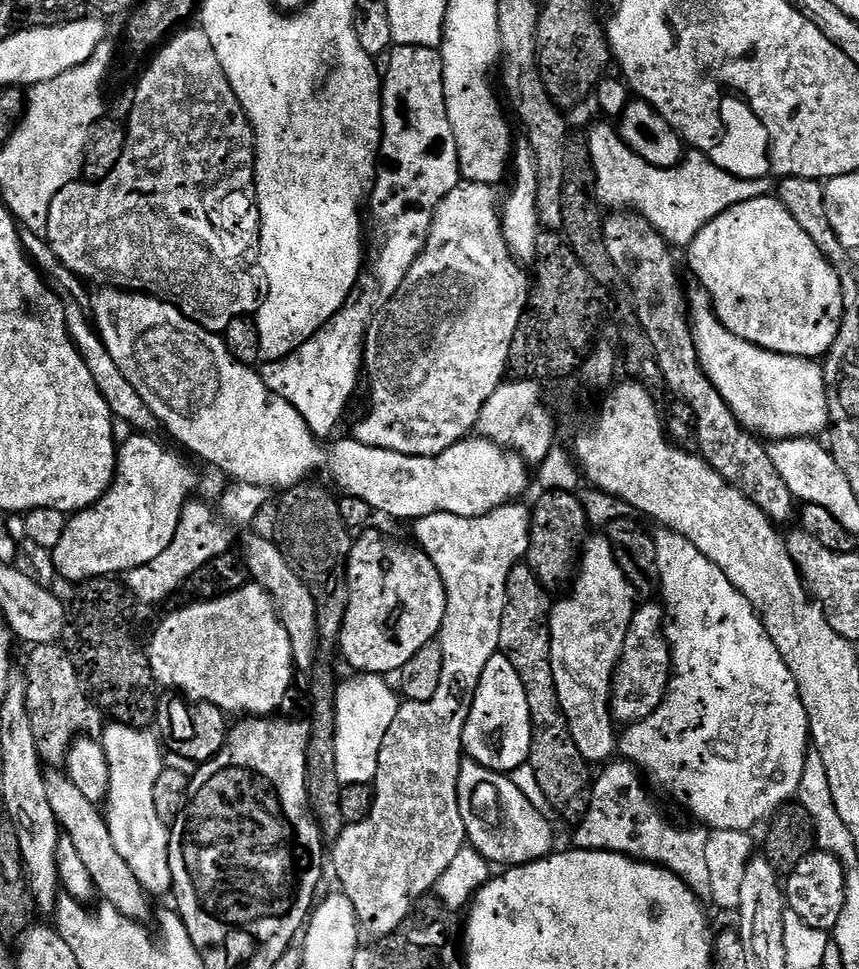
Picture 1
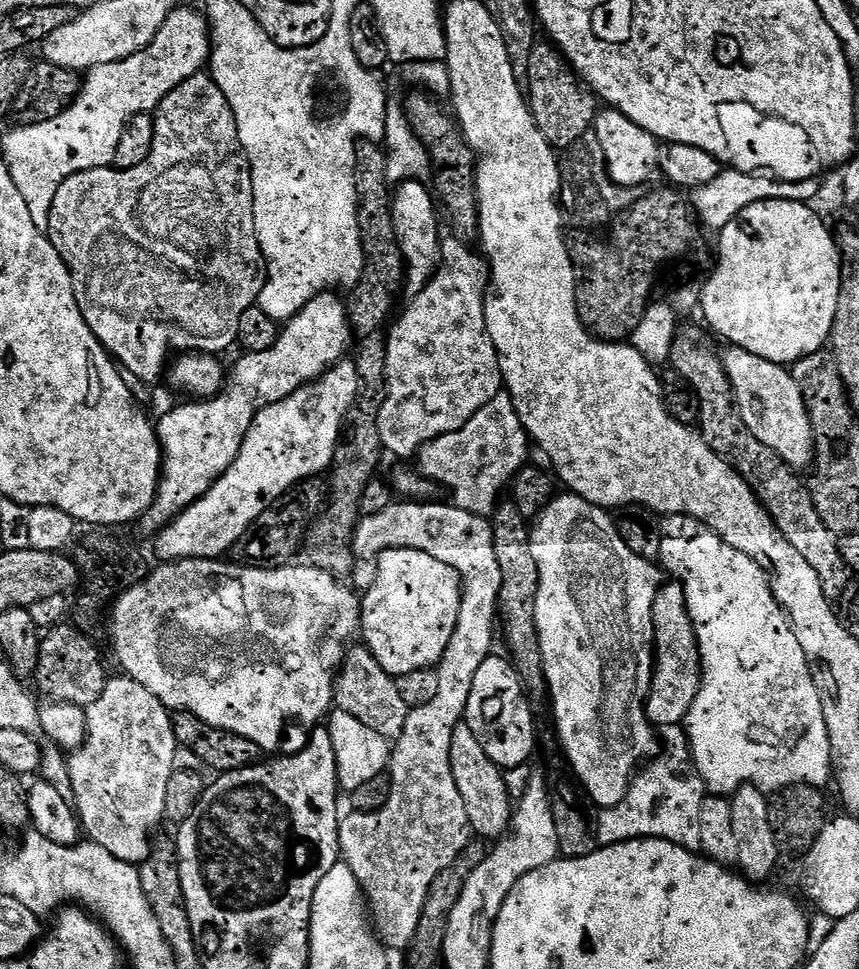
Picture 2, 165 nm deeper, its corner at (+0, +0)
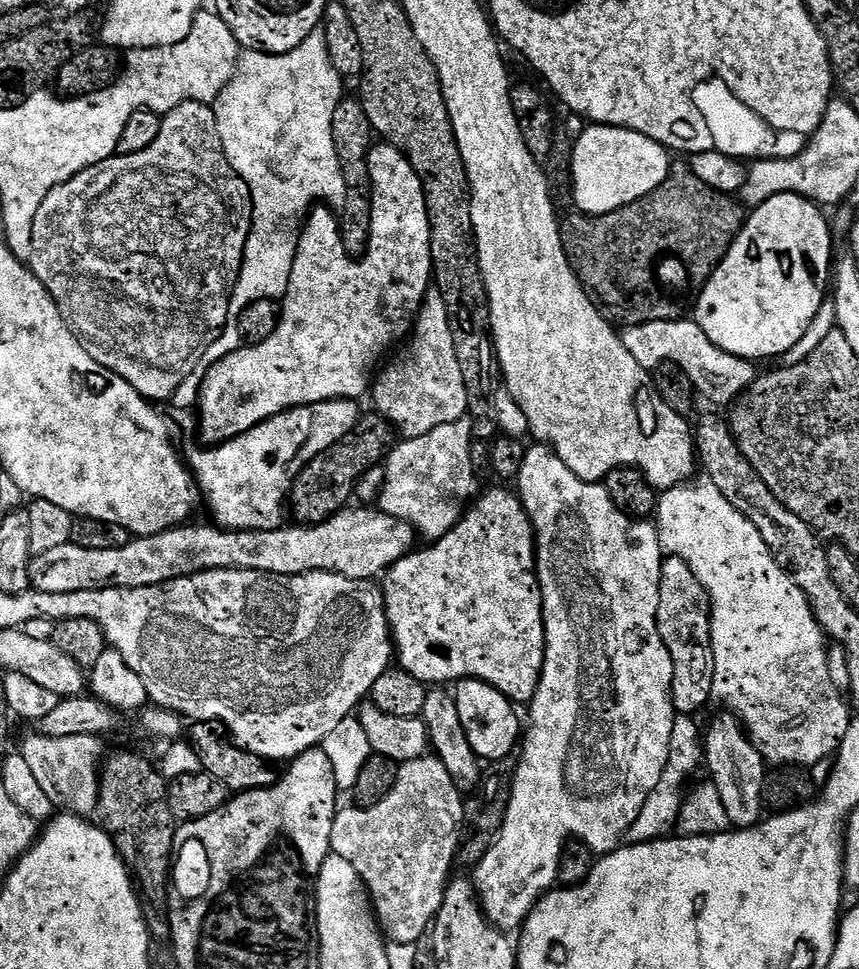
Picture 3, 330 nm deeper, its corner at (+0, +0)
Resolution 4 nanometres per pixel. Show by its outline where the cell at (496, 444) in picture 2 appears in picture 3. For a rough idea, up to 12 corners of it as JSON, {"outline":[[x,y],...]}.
{"outline":[[468,418],[401,439],[379,511],[421,537],[477,495]]}

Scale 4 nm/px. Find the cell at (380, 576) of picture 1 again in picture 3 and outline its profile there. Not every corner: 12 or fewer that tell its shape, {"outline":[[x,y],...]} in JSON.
{"outline":[[492,488],[383,577],[401,669],[536,697],[536,532]]}

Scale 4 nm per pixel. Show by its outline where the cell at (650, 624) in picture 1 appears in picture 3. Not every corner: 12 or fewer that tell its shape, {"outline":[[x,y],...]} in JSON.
{"outline":[[682,558],[660,575],[672,704],[713,699],[712,604]]}

